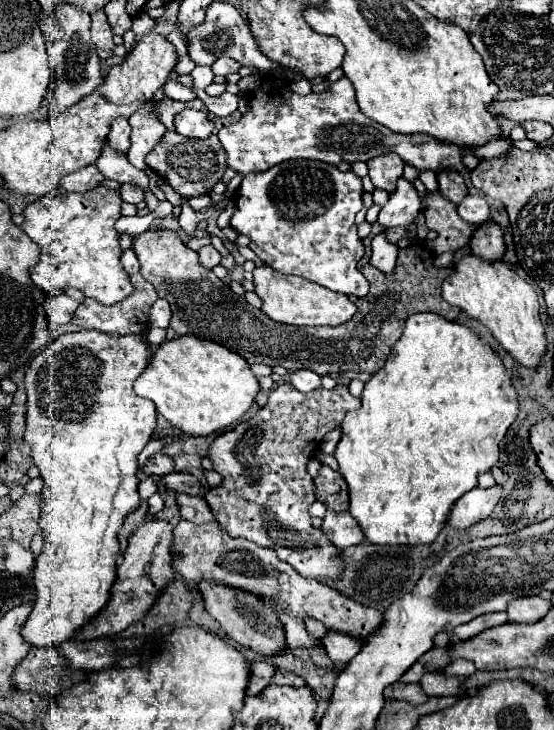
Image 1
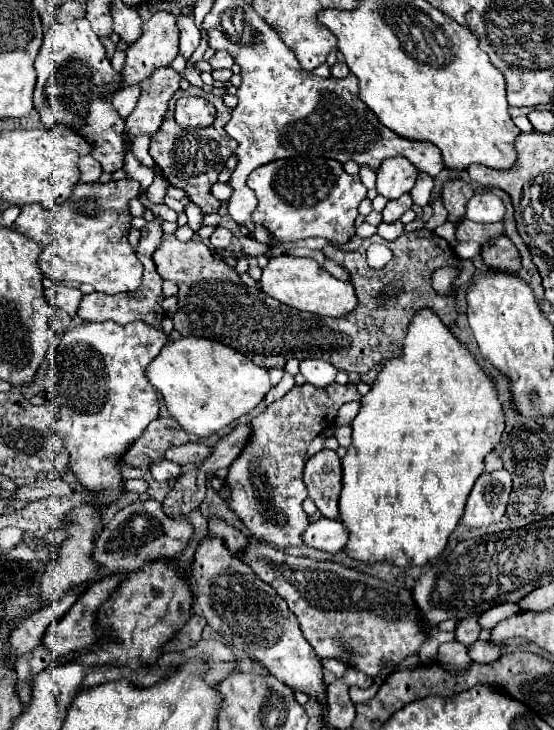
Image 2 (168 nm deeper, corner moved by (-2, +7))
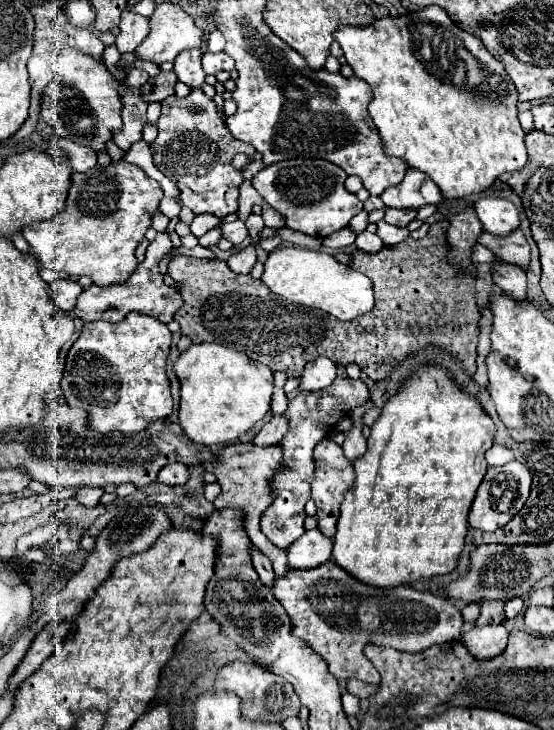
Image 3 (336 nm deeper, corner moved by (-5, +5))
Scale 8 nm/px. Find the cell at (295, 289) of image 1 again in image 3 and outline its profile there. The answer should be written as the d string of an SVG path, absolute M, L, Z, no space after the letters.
M307 248L273 250L265 262L265 272L261 280L267 284L271 292L283 296L285 300L303 304L307 308L323 310L339 320L355 320L357 316L373 308L371 280L365 274L347 268L333 256L319 250L307 250Z

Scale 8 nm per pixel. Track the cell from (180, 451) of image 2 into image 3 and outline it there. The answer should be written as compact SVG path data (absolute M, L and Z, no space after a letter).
M233 442L231 446L225 446L217 452L215 462L203 462L203 468L207 472L217 474L217 482L221 486L221 494L215 498L215 508L239 508L243 510L243 528L247 530L247 536L251 542L271 560L273 570L277 576L283 576L287 572L287 550L279 550L277 546L271 546L263 532L259 530L259 518L261 512L271 504L271 490L269 490L269 480L271 476L281 468L281 448L279 446L267 446L259 448L253 444L243 444L243 442Z

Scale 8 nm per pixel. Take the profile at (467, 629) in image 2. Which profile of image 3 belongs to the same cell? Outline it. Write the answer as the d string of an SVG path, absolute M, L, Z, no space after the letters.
M483 602L481 614L475 620L475 628L483 628L487 624L501 624L505 620L503 606L505 606L505 602Z

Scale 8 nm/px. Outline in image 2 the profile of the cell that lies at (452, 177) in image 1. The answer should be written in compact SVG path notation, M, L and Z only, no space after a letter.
M452 180L452 182L448 182L444 186L442 202L444 202L446 210L448 210L448 220L452 224L458 224L464 218L466 204L468 204L468 200L472 196L474 196L472 188L466 182L462 182L462 180Z

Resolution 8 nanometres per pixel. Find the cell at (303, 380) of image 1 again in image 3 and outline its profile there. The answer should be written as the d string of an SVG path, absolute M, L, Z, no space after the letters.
M319 356L313 362L305 364L303 376L301 376L301 390L303 392L315 392L315 390L325 390L327 386L333 384L337 378L337 366L333 360Z

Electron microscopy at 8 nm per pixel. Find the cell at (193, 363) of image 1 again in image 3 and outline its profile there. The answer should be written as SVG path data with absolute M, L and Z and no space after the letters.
M191 344L179 354L173 372L181 384L179 424L197 444L229 444L263 420L269 410L273 372L269 366L253 362L237 350L219 344Z

